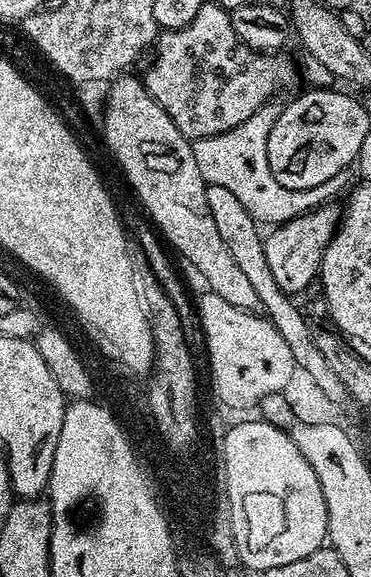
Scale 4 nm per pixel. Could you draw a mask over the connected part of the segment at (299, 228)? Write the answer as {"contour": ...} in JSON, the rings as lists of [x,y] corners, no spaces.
{"contour":[[[325,202],[311,212],[302,214],[284,224],[277,224],[271,229],[272,233],[264,236],[266,262],[278,286],[290,298],[299,297],[299,292],[307,290],[311,284],[317,283],[320,274],[320,263],[324,257],[328,243],[340,227],[342,208],[339,203]]]}

